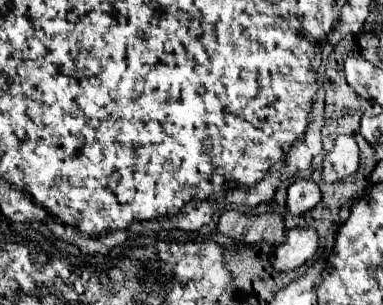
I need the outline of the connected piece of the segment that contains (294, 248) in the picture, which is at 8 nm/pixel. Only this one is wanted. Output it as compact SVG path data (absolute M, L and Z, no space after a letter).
M292 228L286 230L286 240L276 246L268 258L274 270L288 272L302 266L318 250L318 236L314 228Z

